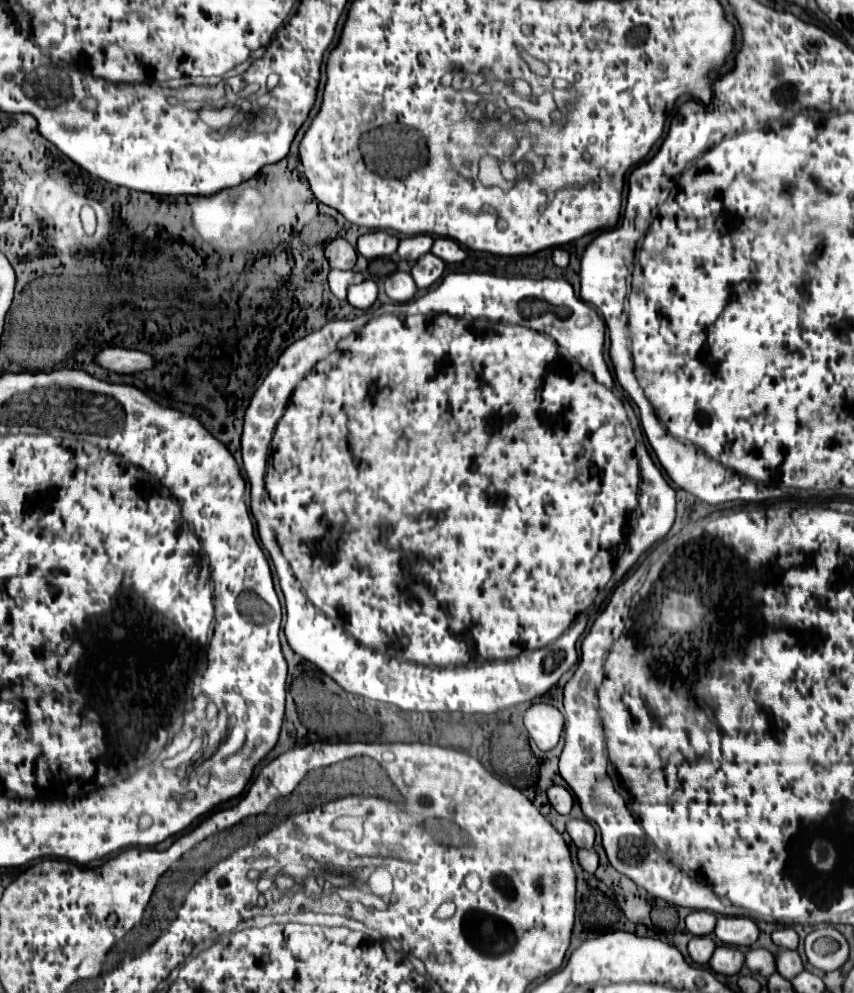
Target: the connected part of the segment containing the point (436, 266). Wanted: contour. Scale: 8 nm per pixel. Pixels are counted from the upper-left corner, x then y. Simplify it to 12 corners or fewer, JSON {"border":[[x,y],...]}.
{"border":[[432,252],[412,266],[418,288],[430,288],[440,280],[444,262]]}

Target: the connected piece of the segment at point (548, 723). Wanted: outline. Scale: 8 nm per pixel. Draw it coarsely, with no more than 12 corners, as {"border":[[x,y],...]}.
{"border":[[534,704],[524,726],[536,746],[552,750],[564,718],[548,704]]}

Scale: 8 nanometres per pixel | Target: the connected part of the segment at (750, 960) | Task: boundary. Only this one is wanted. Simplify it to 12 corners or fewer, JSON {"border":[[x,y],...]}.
{"border":[[750,950],[746,966],[750,972],[770,976],[776,972],[774,956],[764,950]]}

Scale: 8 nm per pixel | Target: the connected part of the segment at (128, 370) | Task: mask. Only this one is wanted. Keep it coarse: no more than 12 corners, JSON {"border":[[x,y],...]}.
{"border":[[106,348],[96,360],[118,374],[152,370],[154,356],[140,350]]}

